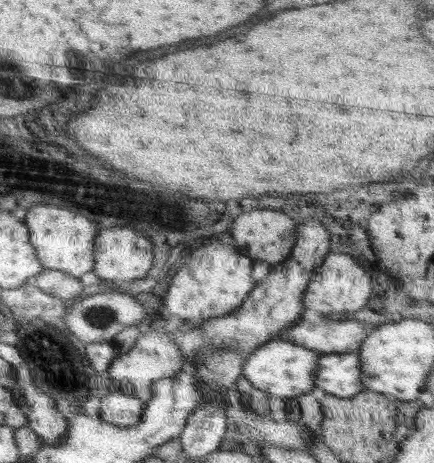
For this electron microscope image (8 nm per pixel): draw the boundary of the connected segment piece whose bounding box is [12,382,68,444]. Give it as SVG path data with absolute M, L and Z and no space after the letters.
M18 383L13 392L13 400L15 405L22 411L22 414L27 418L28 426L41 436L44 443L57 443L67 431L68 419L57 411L56 402L50 398L49 394L42 392L34 383L24 386Z

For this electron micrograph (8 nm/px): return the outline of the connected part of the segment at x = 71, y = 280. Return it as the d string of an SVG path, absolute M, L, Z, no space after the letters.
M45 269L34 277L34 284L53 297L69 299L79 298L83 283L71 274L61 270Z

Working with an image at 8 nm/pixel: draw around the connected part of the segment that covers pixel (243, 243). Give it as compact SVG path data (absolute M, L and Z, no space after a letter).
M252 210L248 214L242 214L234 220L234 228L232 228L232 242L236 246L236 250L254 260L264 260L270 265L278 265L288 260L292 247L295 245L296 226L292 222L292 218L288 218L286 214L278 212L278 210Z

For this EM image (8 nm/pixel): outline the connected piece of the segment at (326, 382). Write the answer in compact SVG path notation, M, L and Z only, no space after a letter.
M324 353L318 357L313 381L315 386L326 394L342 398L362 392L365 386L359 374L359 354Z

